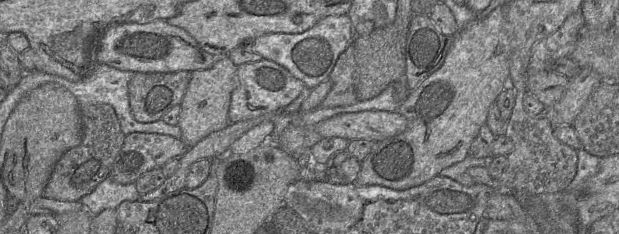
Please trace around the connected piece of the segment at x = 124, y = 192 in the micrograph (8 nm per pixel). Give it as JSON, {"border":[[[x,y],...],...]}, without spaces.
{"border":[[[107,177],[90,194],[83,196],[80,202],[94,217],[105,209],[116,209],[123,201],[137,201],[139,196],[134,183],[123,185]]]}

